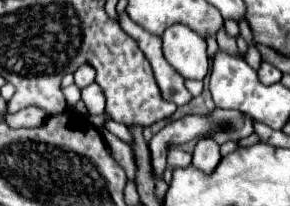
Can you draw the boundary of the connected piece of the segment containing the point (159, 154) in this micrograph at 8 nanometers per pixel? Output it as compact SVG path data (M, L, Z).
M212 110L208 114L186 114L178 120L172 120L168 122L152 140L150 140L150 154L152 154L152 168L158 176L162 176L164 168L166 168L166 150L168 150L168 142L188 142L186 138L210 138L218 144L224 144L224 142L230 142L230 140L240 140L240 138L246 138L254 132L254 120L240 112L240 110Z

